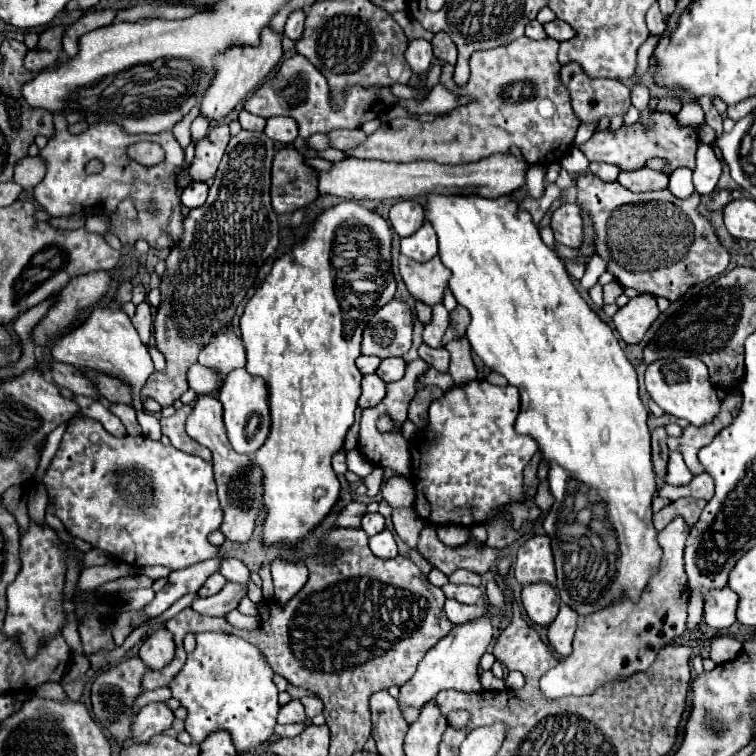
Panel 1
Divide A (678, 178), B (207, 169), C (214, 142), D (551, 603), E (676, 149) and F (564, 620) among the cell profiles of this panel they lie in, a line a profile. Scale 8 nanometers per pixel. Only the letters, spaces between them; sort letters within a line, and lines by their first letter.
A
B C
D
E
F

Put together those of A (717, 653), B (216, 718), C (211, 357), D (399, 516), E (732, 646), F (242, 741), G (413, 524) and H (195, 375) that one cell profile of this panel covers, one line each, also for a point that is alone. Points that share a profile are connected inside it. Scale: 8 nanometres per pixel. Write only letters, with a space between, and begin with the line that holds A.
A E
B F
C
D G
H

